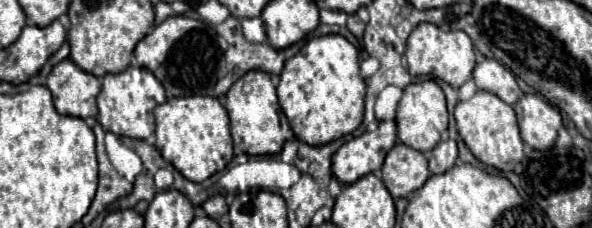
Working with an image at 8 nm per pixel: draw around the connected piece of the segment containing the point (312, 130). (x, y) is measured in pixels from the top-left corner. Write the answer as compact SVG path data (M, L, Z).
M324 35L310 39L304 49L286 61L278 101L298 141L308 145L332 143L360 127L364 119L366 83L360 77L356 47L342 35Z

